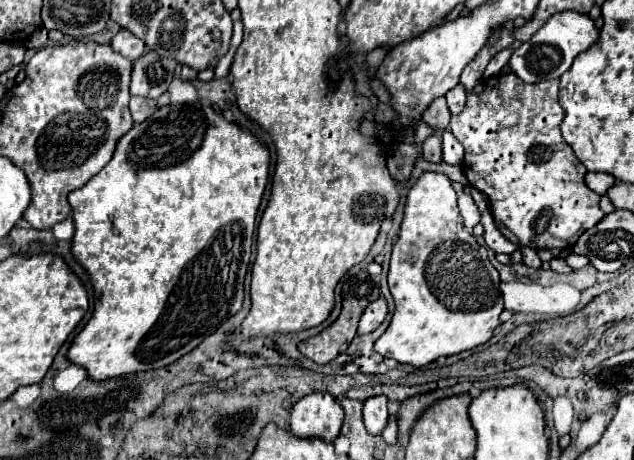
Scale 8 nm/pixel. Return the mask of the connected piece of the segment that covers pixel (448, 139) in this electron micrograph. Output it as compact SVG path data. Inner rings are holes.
M450 131L442 133L442 141L444 141L444 163L460 165L464 159L464 149L462 149L460 141Z

